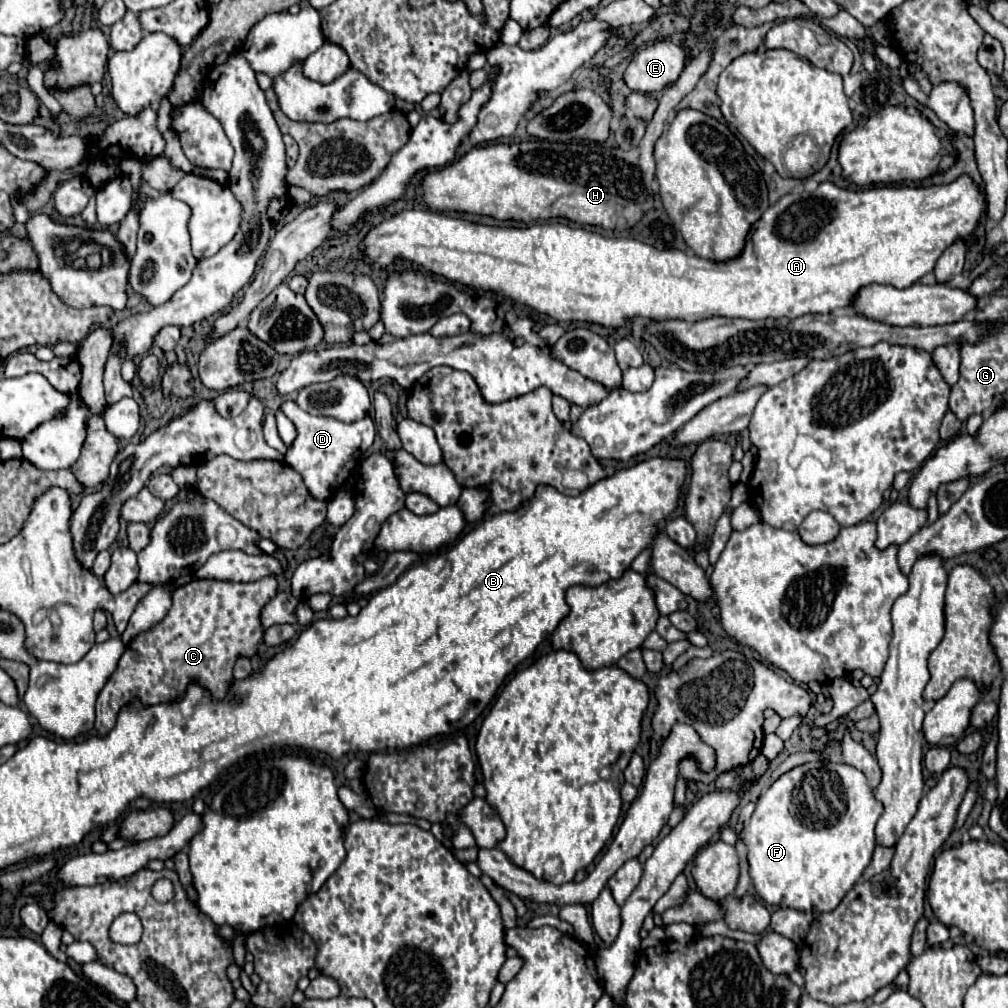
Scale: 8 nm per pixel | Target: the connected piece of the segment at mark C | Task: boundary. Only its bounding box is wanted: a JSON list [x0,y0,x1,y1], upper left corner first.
[97,577,275,737]

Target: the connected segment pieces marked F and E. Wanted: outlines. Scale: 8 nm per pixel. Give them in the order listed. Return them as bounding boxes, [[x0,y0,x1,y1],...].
[[743,761,883,913],[625,41,685,93]]

